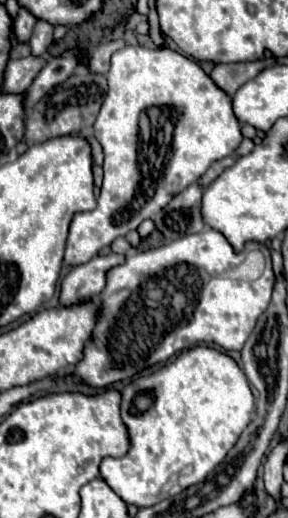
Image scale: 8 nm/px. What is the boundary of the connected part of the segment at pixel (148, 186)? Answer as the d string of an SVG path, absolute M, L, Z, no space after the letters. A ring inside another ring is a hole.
M127 45L113 55L107 83L109 91L95 121L95 137L105 151L103 187L97 207L87 213L77 213L71 221L65 247L65 265L69 267L87 263L117 237L123 237L127 231L137 229L141 221L157 215L177 193L195 183L213 161L229 157L243 141L239 119L231 109L231 95L225 95L193 59L169 47L149 49L143 45Z

